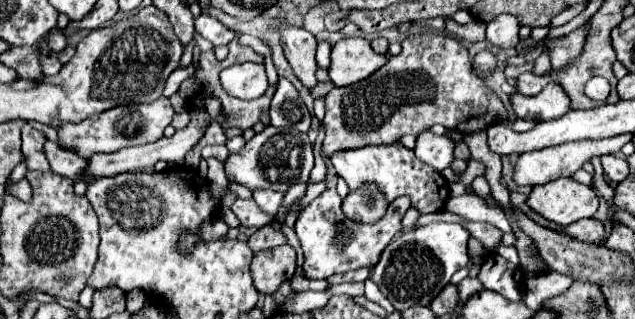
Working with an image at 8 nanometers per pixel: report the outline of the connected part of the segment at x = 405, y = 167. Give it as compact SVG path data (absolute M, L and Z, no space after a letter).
M400 142L334 152L330 160L332 160L336 172L348 182L350 190L354 190L354 186L360 186L362 182L376 182L380 186L380 192L386 194L388 202L392 202L394 198L398 198L402 194L408 194L412 198L412 206L422 210L422 214L442 210L444 202L448 198L448 184L446 184L444 176L440 172L432 170L428 164L422 164L414 156L414 152L404 148Z

